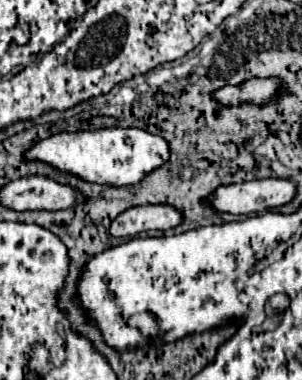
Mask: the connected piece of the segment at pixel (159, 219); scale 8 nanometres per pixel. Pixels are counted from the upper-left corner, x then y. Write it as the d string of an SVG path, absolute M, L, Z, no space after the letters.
M142 205L118 215L110 225L112 237L134 237L142 231L166 231L180 223L180 213L170 205Z

